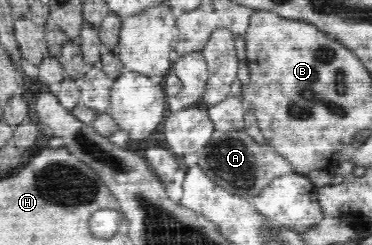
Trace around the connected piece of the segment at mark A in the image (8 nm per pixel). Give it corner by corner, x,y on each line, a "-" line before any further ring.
232,130
214,138
198,152
200,168
204,170
210,180
238,196
245,196
248,200
258,196
276,178
286,174
295,174
292,165
269,143
260,145
254,141
246,131

